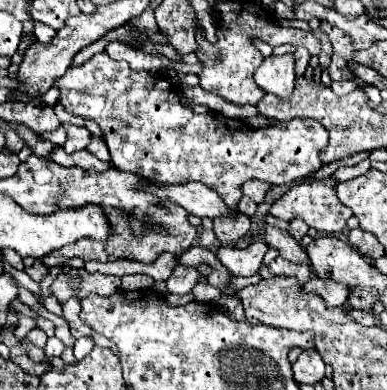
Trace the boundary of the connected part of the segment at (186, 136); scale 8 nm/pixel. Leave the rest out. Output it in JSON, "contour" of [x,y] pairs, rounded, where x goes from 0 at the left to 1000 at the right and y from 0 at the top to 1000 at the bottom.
{"contour":[[[253,136],[207,172],[176,172],[176,182],[140,208],[140,223],[155,228],[150,264],[191,295],[238,305],[264,326],[269,362],[284,382],[284,403],[300,433],[351,444],[382,469],[475,469],[517,464],[548,479],[594,536],[610,536],[625,505],[625,469],[636,459],[677,459],[703,474],[729,474],[791,454],[796,444],[822,438],[837,418],[827,413],[827,387],[848,372],[848,336],[811,305],[755,305],[713,315],[682,331],[651,331],[620,305],[594,305],[568,290],[537,285],[522,295],[496,290],[496,279],[465,269],[455,244],[455,218],[424,208],[408,218],[408,203],[424,192],[393,192],[377,182],[346,182],[326,156],[284,151],[279,136]]]}

